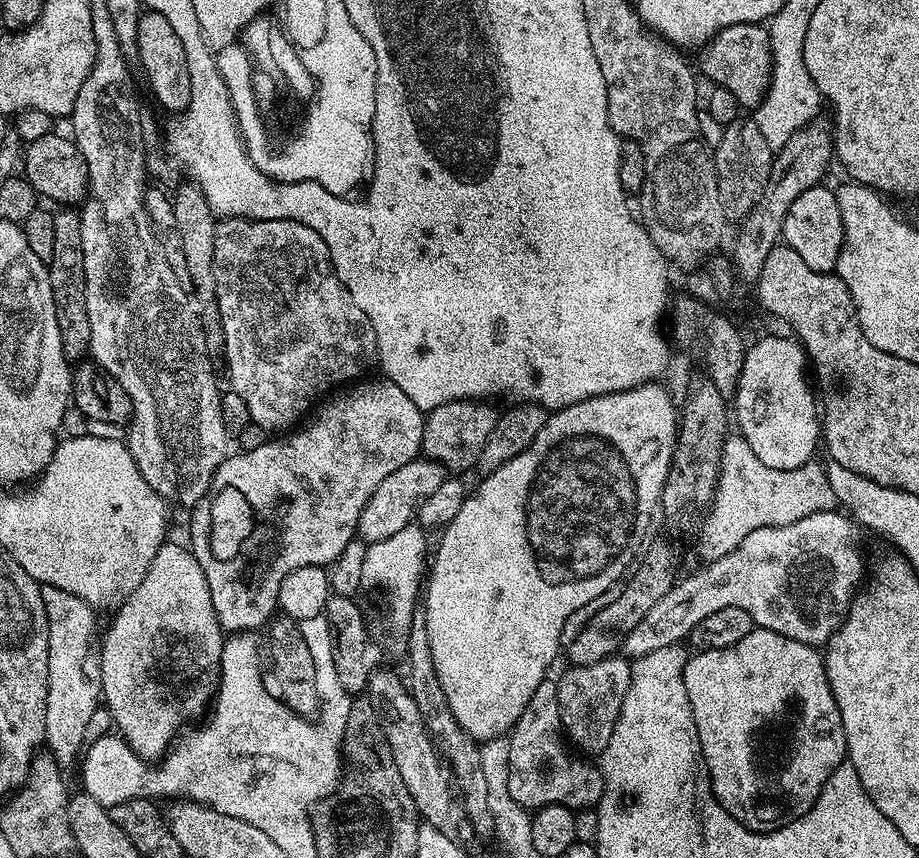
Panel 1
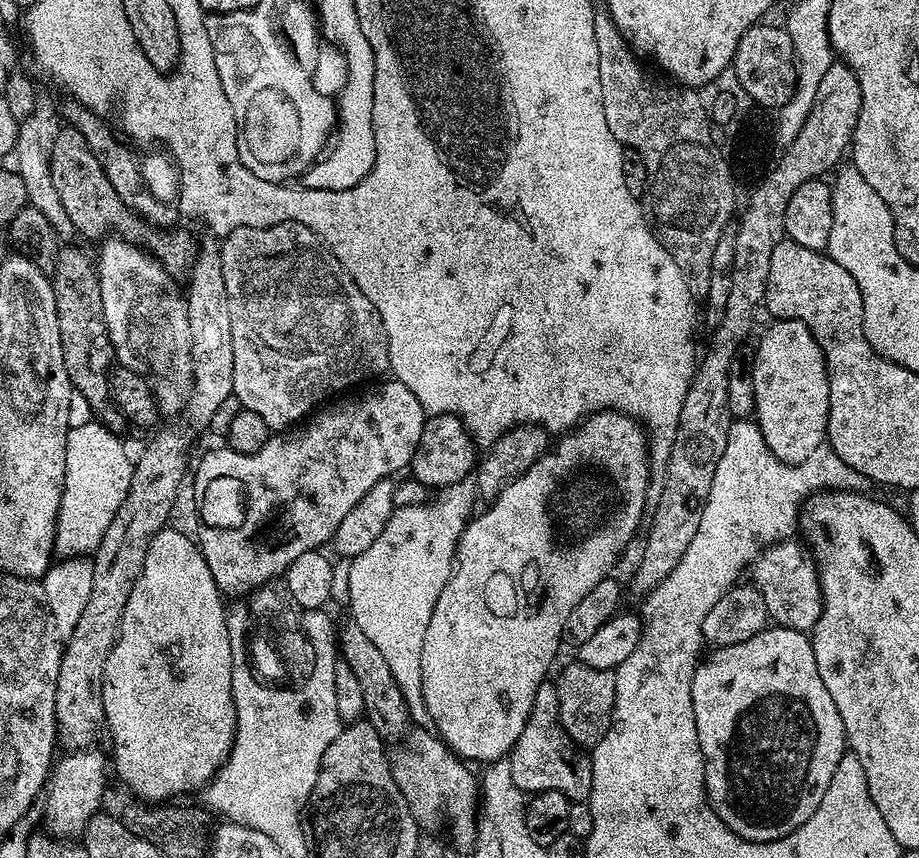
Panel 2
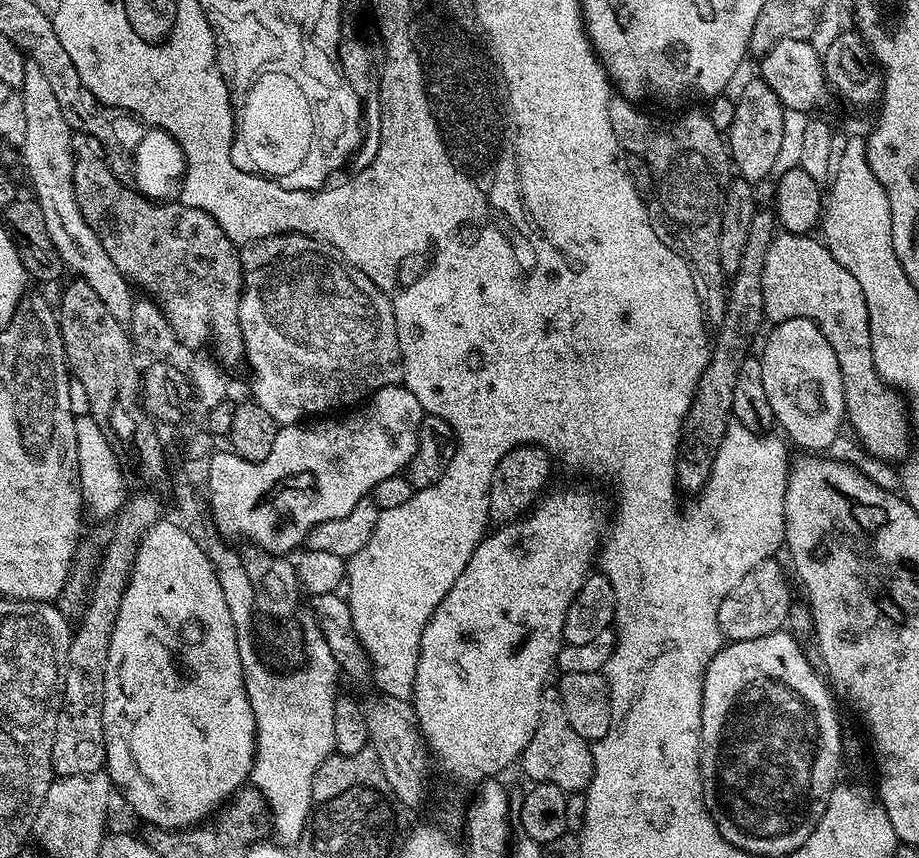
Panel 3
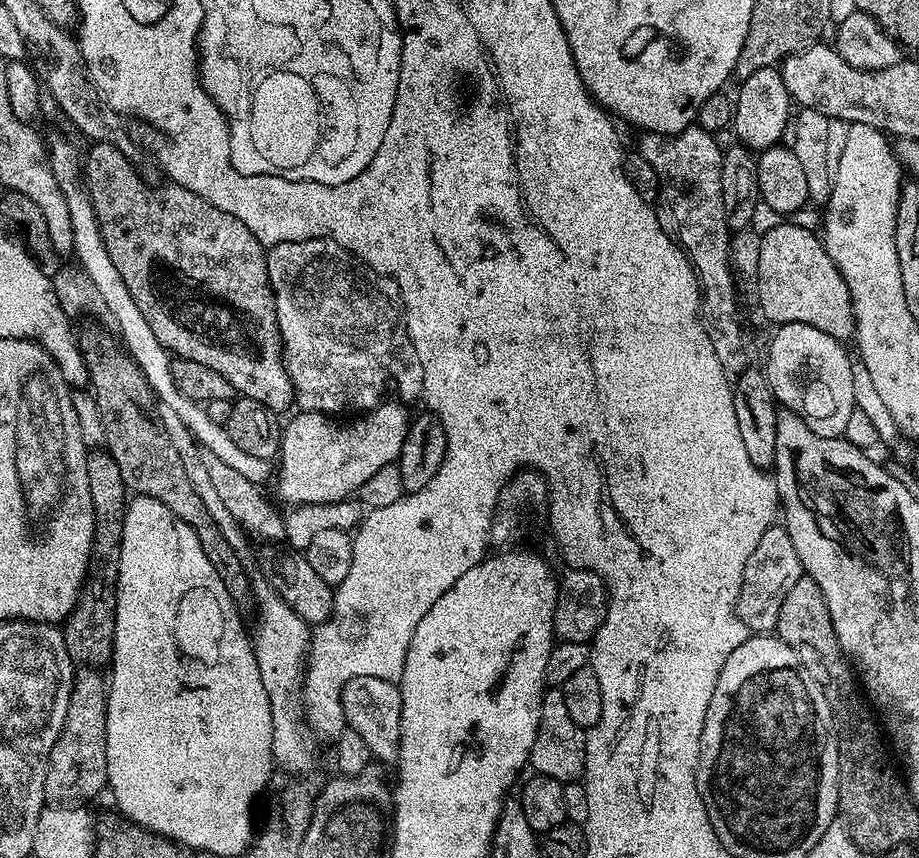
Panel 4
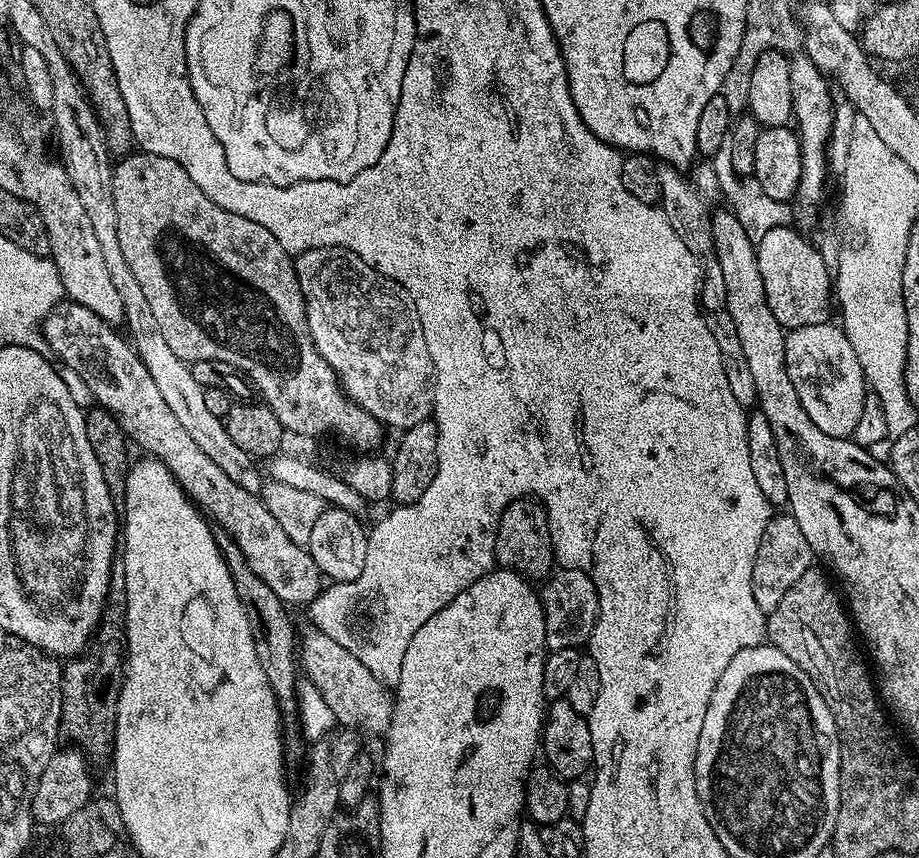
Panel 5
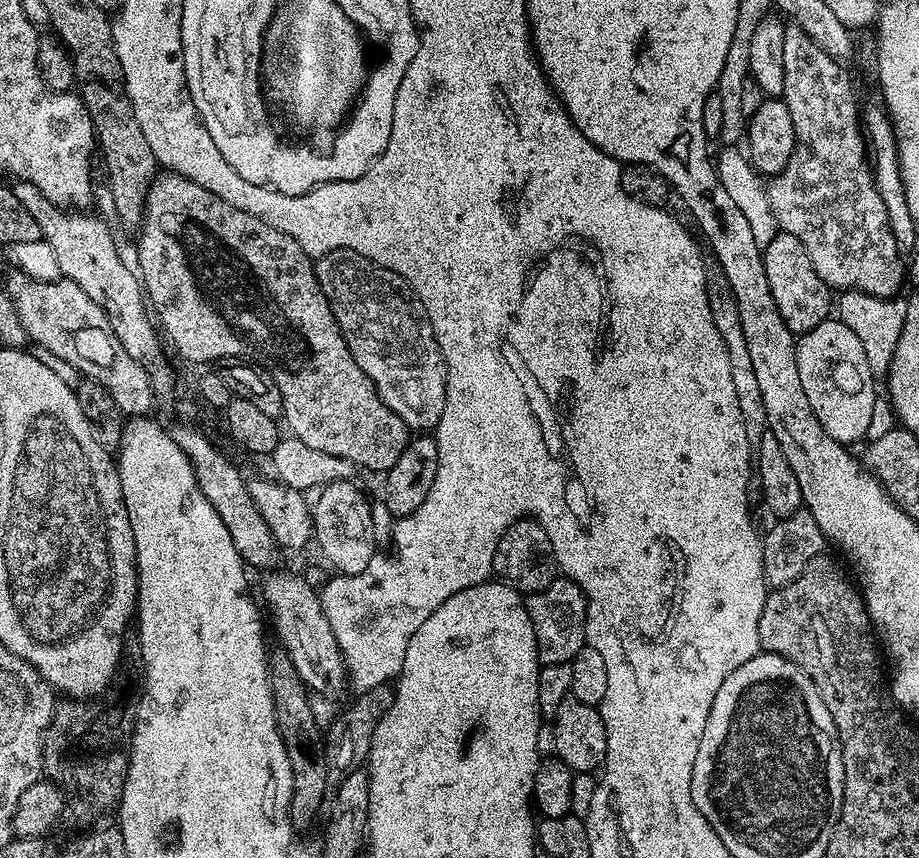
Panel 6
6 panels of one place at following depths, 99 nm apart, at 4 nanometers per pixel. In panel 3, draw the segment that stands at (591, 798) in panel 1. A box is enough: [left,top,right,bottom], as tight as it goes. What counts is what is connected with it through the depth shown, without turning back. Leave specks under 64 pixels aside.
[518,686,594,794]

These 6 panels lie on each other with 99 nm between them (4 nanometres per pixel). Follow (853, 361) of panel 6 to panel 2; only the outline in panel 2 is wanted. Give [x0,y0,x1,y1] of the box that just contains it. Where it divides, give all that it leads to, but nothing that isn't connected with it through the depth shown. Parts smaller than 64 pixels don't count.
[752,320,830,465]

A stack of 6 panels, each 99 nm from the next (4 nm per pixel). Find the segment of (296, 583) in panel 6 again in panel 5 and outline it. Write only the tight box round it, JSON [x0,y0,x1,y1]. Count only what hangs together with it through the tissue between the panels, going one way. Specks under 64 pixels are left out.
[298,626,393,737]

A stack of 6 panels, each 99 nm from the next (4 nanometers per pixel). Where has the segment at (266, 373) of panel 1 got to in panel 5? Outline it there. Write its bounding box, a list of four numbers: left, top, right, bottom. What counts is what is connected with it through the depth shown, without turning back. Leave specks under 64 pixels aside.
[294,248,436,430]

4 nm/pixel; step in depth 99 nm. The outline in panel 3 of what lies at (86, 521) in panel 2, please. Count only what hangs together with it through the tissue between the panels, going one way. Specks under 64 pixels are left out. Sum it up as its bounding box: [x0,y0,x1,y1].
[68,378,126,517]

